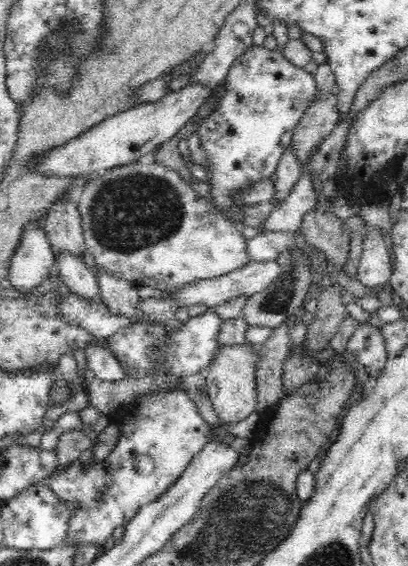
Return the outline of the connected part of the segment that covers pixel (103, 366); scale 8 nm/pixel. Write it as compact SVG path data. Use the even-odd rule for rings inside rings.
M93 343L85 349L88 373L100 380L120 382L126 379L124 367L102 343Z

